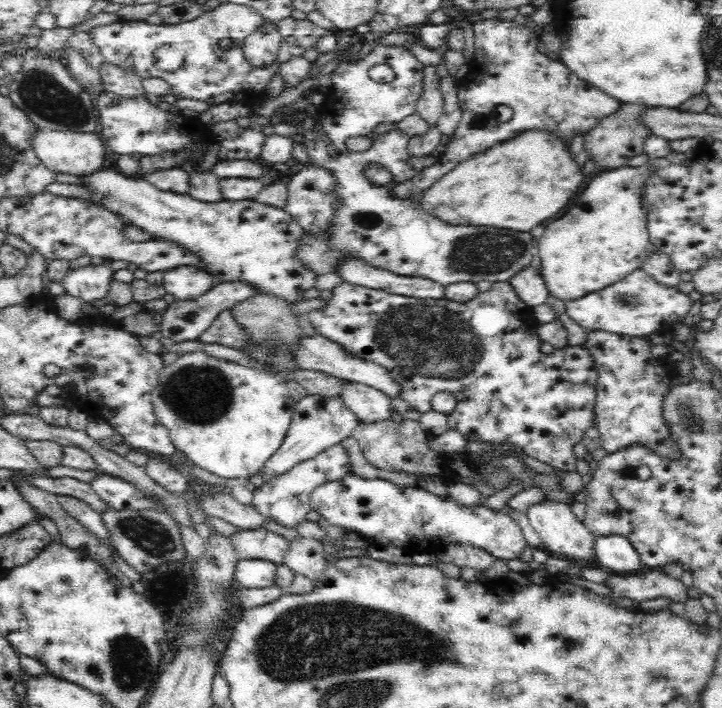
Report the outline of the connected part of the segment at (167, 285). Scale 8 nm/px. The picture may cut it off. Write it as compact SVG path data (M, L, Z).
M180 266L163 272L163 287L175 299L197 299L208 292L216 282L194 266Z

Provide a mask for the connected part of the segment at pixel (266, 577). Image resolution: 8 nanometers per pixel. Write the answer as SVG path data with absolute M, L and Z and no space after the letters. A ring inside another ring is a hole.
M240 559L234 579L245 588L268 588L275 584L277 564L266 559Z

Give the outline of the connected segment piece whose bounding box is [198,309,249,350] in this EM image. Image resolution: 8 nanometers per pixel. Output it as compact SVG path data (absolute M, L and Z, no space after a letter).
M226 309L215 316L212 324L200 334L198 339L208 344L220 344L241 350L249 336L235 321L231 310Z

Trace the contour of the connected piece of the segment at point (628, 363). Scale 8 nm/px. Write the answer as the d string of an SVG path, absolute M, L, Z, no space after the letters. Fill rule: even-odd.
M601 330L587 331L586 340L582 345L593 356L599 376L593 415L593 424L599 431L599 446L604 448L607 454L614 454L618 450L628 448L630 444L644 444L662 458L682 458L680 445L674 443L674 439L670 437L670 430L662 415L662 400L678 380L678 374L674 370L676 363L672 360L671 363L664 363L667 358L670 359L669 355L655 358L650 353L653 345L648 337L622 336Z

